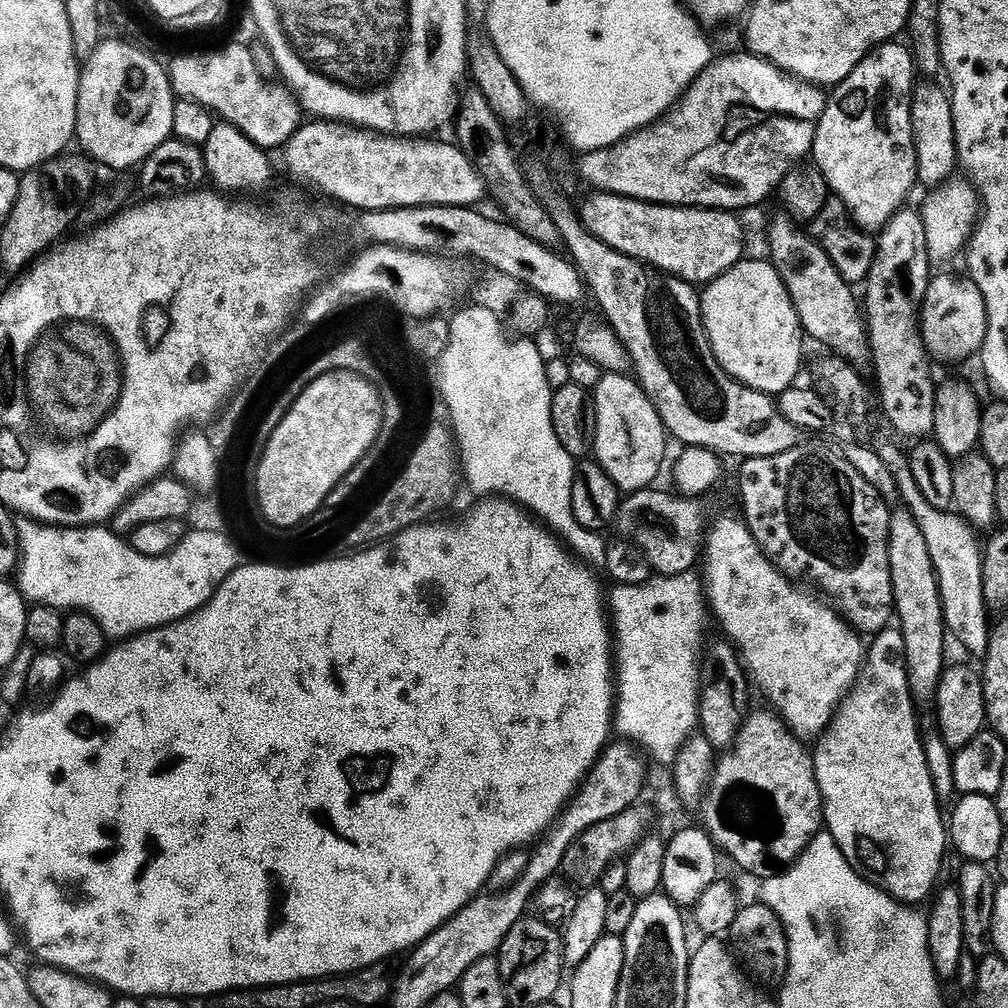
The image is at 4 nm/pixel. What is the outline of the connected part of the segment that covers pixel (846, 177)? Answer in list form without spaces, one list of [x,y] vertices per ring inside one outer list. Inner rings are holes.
[[[889,42],[887,44],[881,44],[879,48],[874,52],[870,52],[866,59],[851,72],[841,84],[835,85],[832,98],[825,103],[824,113],[821,114],[819,121],[816,126],[816,137],[812,143],[812,150],[810,153],[811,159],[813,160],[815,167],[820,169],[820,173],[826,178],[828,183],[829,193],[833,197],[836,196],[841,200],[842,203],[848,207],[848,212],[852,215],[851,223],[855,227],[863,230],[868,234],[879,233],[888,223],[893,220],[900,211],[901,208],[905,207],[909,203],[908,195],[912,192],[912,187],[917,187],[917,165],[916,165],[916,154],[915,154],[915,142],[912,137],[912,126],[911,126],[911,104],[912,104],[912,92],[913,87],[917,83],[918,76],[917,65],[914,63],[913,53],[909,51],[907,47],[905,49],[900,42]]]

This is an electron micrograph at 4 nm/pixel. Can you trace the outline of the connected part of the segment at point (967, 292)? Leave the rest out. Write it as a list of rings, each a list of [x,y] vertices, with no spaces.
[[[937,273],[922,294],[920,335],[930,360],[937,365],[956,364],[976,355],[988,337],[988,313],[981,291],[971,277]]]

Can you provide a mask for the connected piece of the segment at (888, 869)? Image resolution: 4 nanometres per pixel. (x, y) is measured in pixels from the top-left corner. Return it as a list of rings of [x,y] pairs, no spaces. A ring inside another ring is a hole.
[[[892,626],[867,649],[859,679],[840,705],[832,723],[819,737],[820,745],[814,748],[814,759],[816,787],[824,802],[826,830],[834,842],[838,842],[852,869],[875,888],[881,888],[887,896],[902,904],[920,906],[937,887],[944,851],[950,848],[950,832],[946,827],[945,813],[944,816],[940,813],[932,768],[928,765],[928,756],[916,729],[916,708],[912,705],[908,680],[910,673],[904,651],[904,633],[899,627]]]

